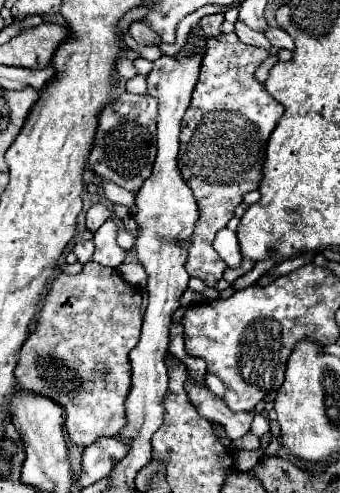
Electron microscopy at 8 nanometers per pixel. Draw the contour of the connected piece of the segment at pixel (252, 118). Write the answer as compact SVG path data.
M221 33L209 39L191 103L181 121L181 173L201 211L193 239L185 243L189 247L187 271L191 277L203 279L209 287L223 277L227 267L211 245L213 237L229 223L243 195L259 187L267 139L283 115L283 105L255 79L257 67L269 55L267 49L245 45L235 33Z

